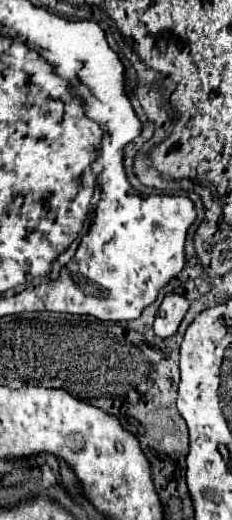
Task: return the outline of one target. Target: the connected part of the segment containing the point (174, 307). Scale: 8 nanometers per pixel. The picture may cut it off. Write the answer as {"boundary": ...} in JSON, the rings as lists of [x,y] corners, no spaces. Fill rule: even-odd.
{"boundary":[[[167,294],[163,298],[163,302],[159,306],[159,312],[155,316],[155,322],[153,322],[155,336],[171,338],[177,332],[177,328],[179,328],[183,316],[187,314],[187,310],[189,310],[187,298],[177,296],[177,294]]]}

